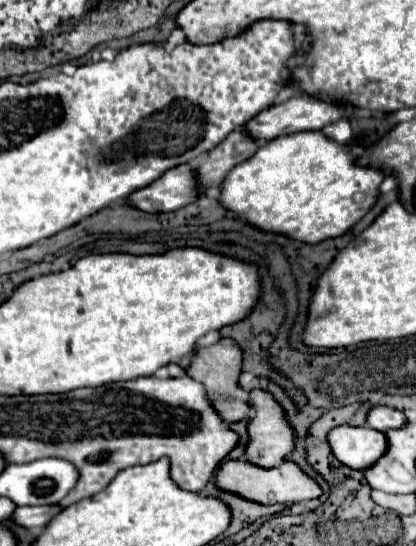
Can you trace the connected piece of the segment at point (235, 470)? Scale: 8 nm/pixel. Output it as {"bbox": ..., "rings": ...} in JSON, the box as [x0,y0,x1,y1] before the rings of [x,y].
{"bbox":[215,460,321,504],"rings":[[[229,460],[225,464],[219,466],[217,474],[215,474],[215,486],[223,492],[233,492],[249,502],[257,502],[257,504],[295,504],[301,500],[313,500],[321,496],[321,488],[317,486],[315,480],[311,480],[309,476],[305,476],[301,472],[301,468],[293,462],[283,462],[281,466],[273,468],[273,470],[261,470],[259,466],[249,466],[249,462],[235,462]]]}

